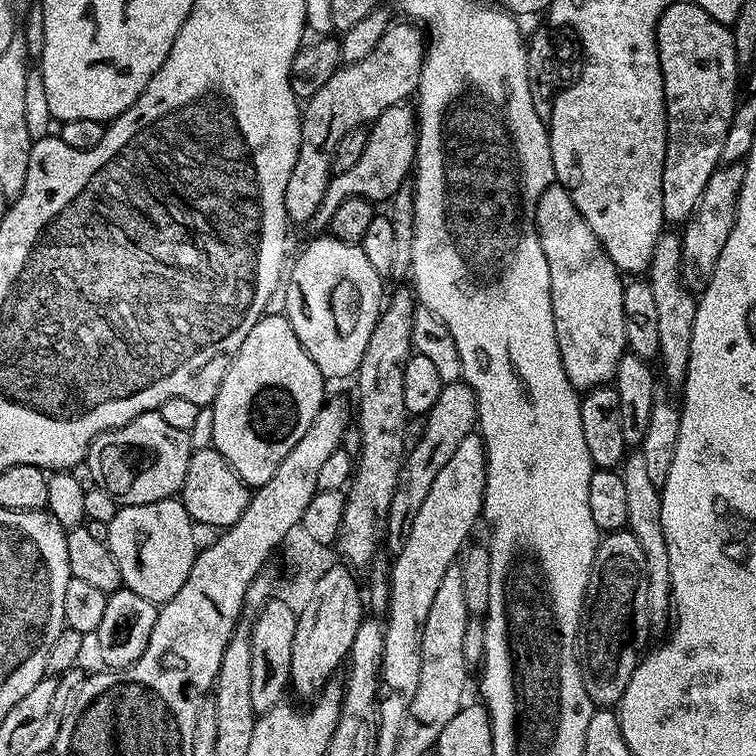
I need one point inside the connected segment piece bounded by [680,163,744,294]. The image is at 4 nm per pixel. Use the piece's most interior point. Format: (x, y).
(703, 237)

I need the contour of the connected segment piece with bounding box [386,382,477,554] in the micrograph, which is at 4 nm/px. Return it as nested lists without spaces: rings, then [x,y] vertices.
[[[466,383],[445,384],[438,394],[438,402],[426,413],[422,420],[424,433],[418,443],[411,445],[405,455],[404,464],[398,474],[398,486],[394,490],[394,498],[390,498],[390,510],[386,521],[386,548],[395,554],[406,546],[406,538],[410,538],[410,526],[414,526],[414,518],[426,493],[430,490],[434,478],[438,478],[438,470],[450,462],[454,450],[462,443],[462,438],[473,435],[476,423],[476,395]]]

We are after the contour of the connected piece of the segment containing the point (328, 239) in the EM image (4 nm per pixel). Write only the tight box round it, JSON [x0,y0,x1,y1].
[282,234,386,382]

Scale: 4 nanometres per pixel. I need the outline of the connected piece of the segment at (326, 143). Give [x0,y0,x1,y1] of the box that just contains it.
[284,22,426,225]

